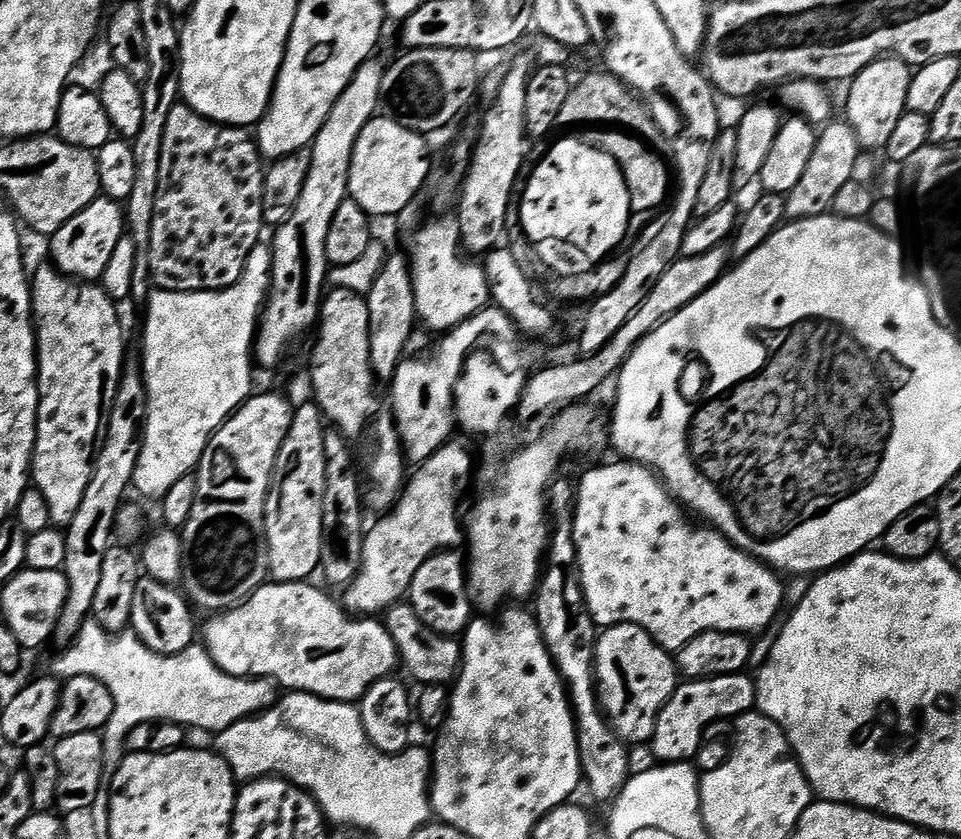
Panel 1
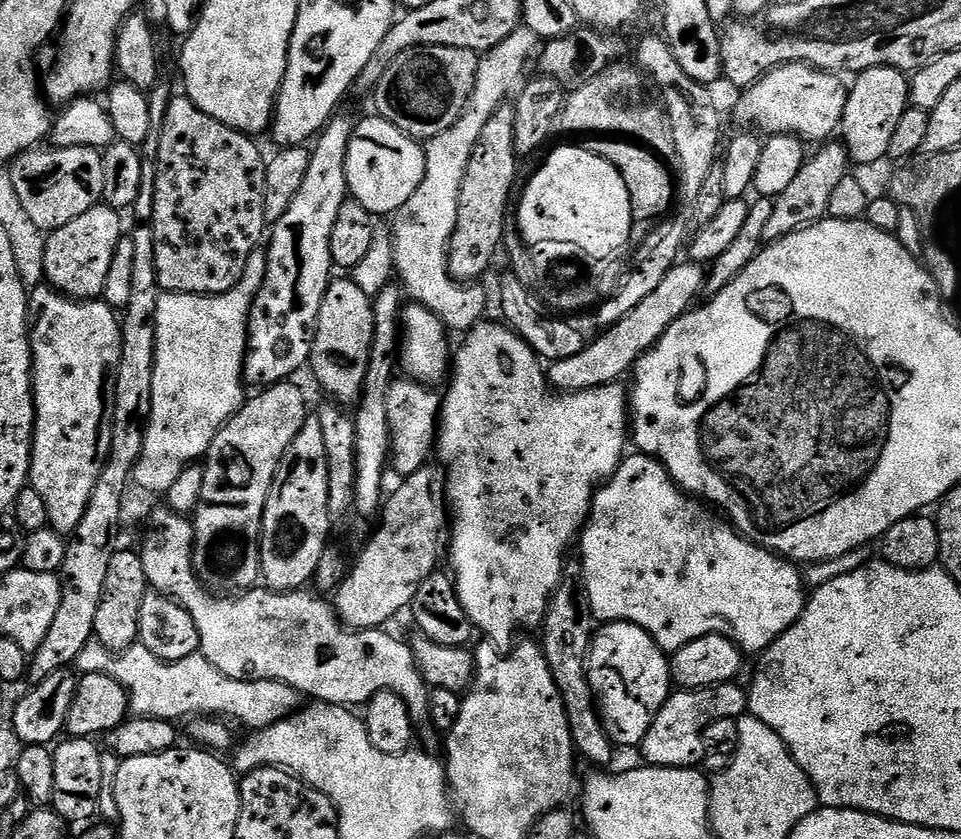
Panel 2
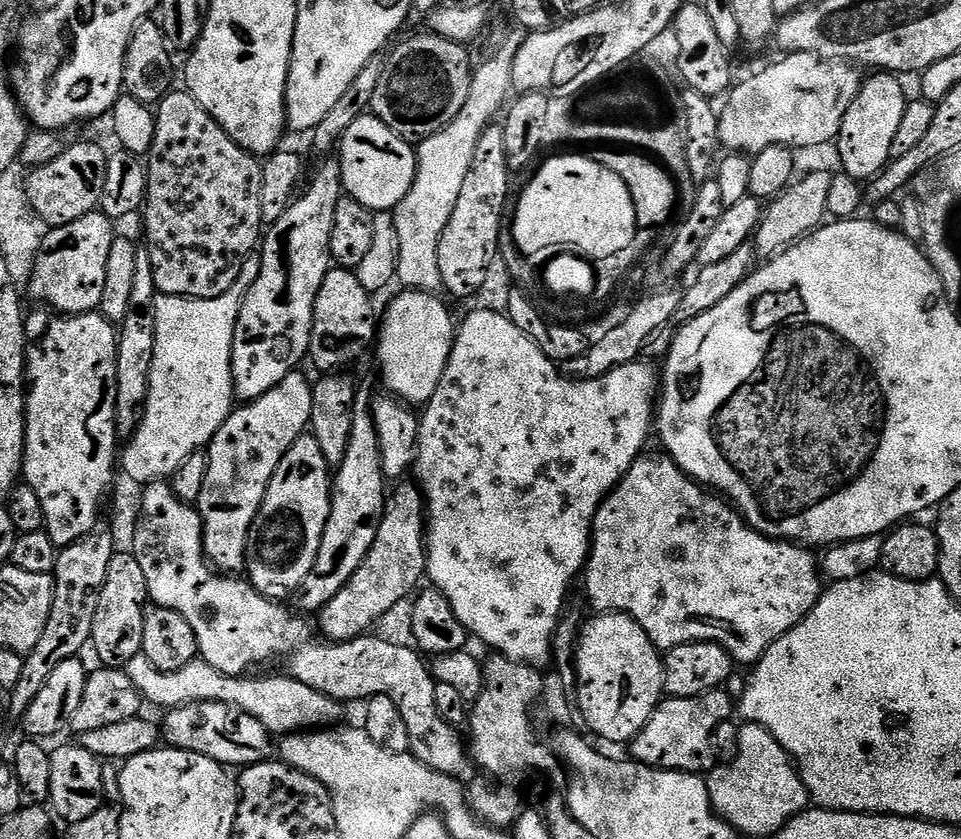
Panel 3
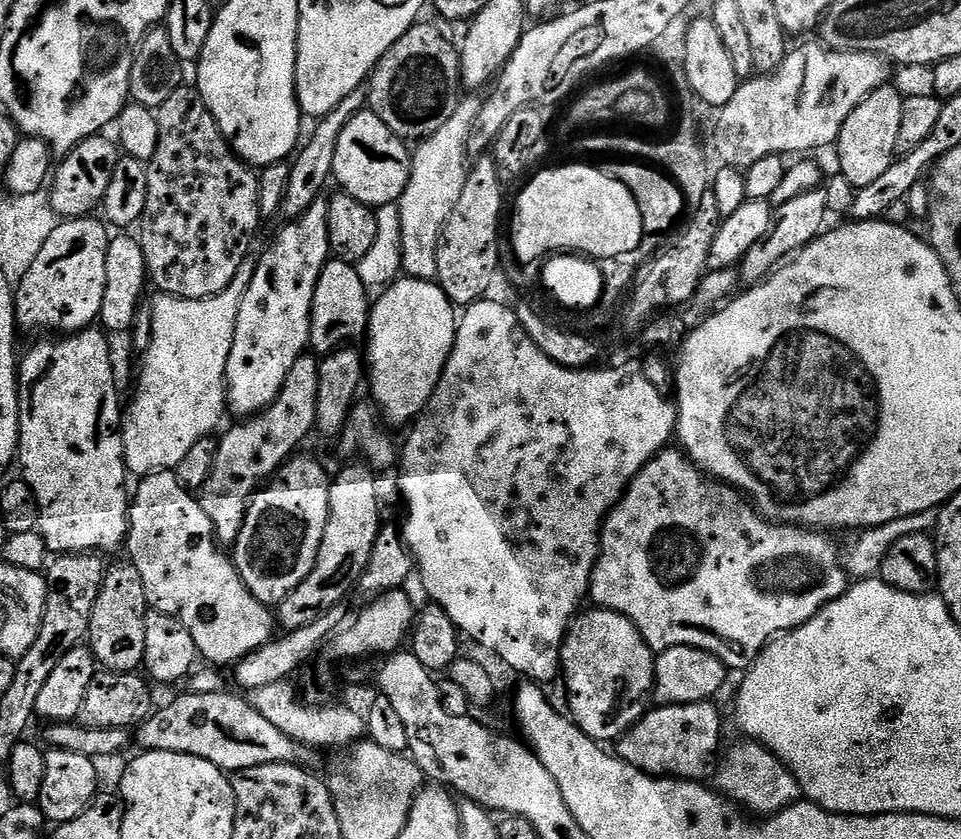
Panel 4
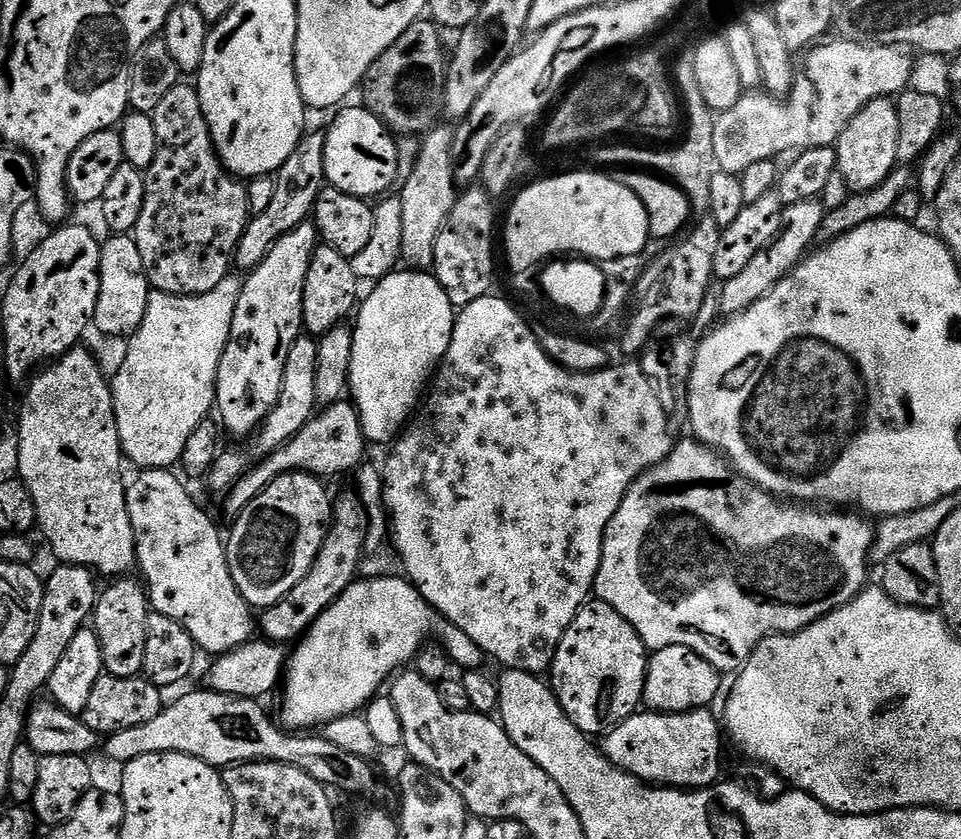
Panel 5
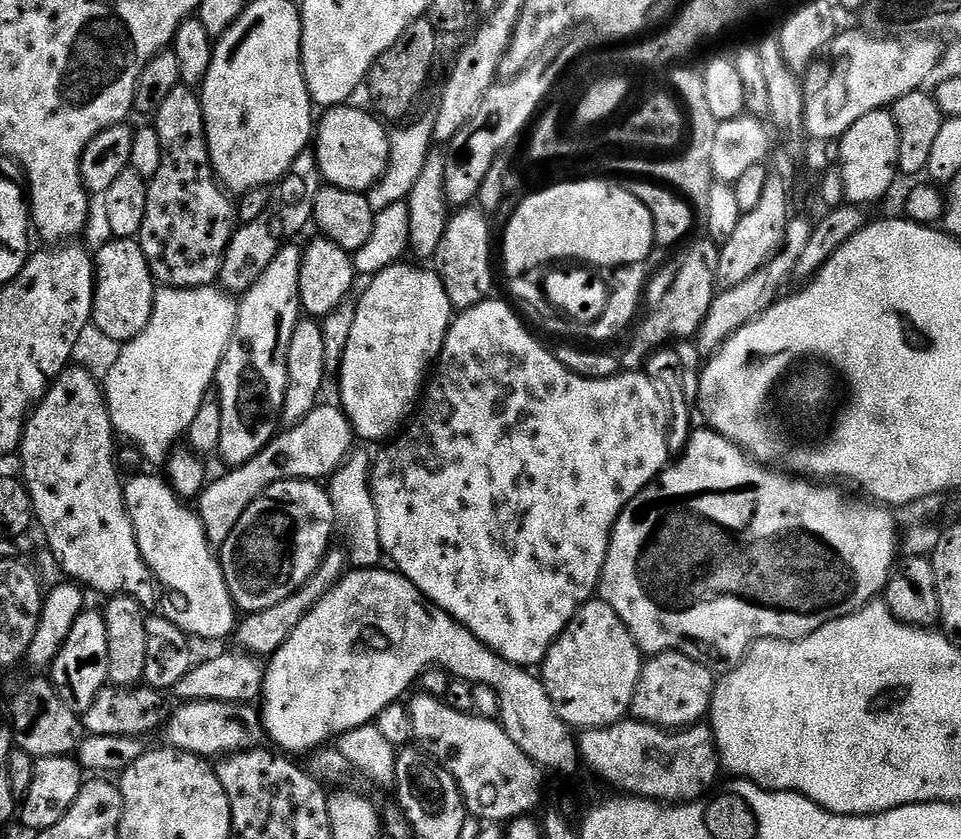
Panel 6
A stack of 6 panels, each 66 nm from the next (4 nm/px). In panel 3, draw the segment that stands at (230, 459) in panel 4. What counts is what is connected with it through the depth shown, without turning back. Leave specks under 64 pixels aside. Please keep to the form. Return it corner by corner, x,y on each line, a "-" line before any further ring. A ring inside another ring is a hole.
300,370
291,372
286,378
282,378
282,382
278,382
278,386
274,386
274,390
262,394
262,398
250,400
241,403
239,406
233,407
231,414
226,418
226,422
222,422
218,434
214,434
212,443
209,444
206,449
208,454
208,469
206,470
206,482
202,482
202,494
198,501
198,511
200,514
200,521
204,524
204,555
207,563
211,565
217,573
240,574
245,571
248,558
248,539
250,538
250,530
252,529
254,518
258,514
258,510
264,501
264,495
268,489
270,478
274,474
274,470
278,470
278,466
282,462
286,450
290,450
290,446
294,446
294,442
299,436
303,436
309,431
312,422
312,384
302,373
303,371

